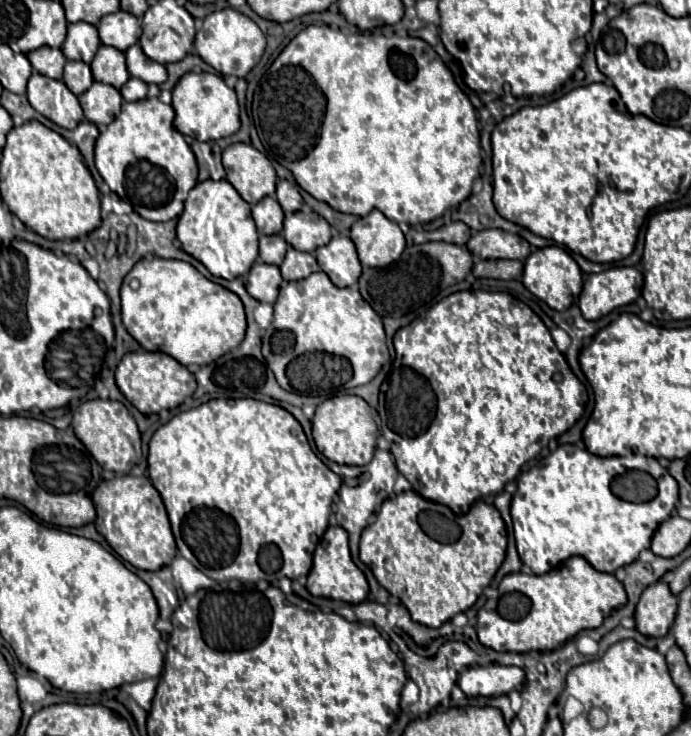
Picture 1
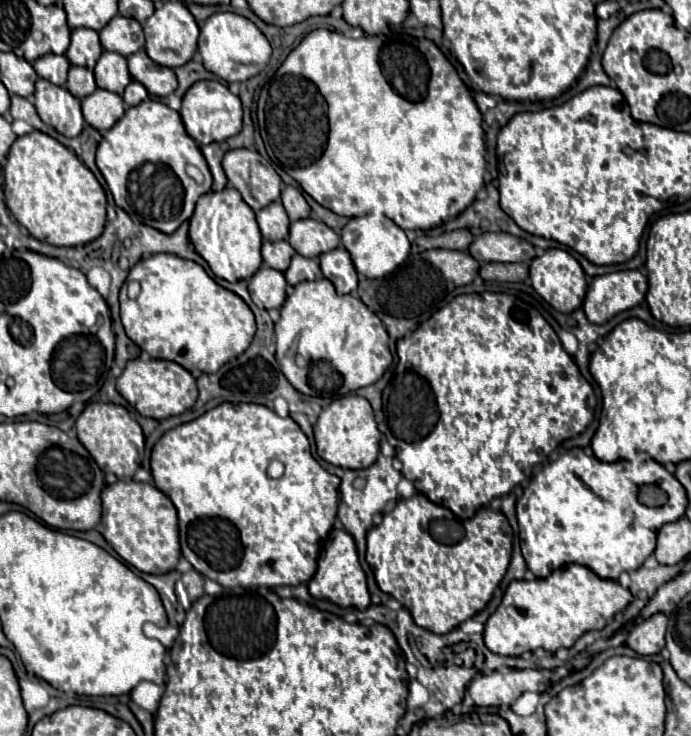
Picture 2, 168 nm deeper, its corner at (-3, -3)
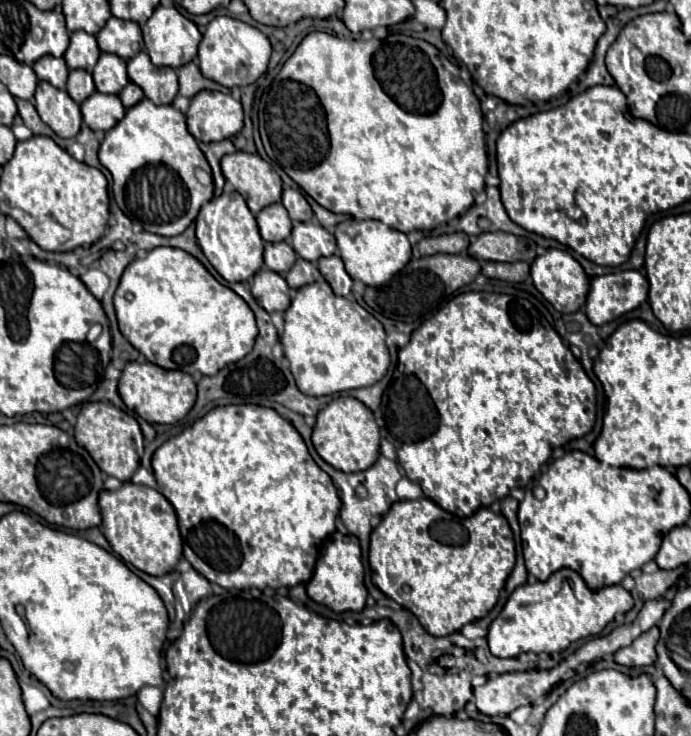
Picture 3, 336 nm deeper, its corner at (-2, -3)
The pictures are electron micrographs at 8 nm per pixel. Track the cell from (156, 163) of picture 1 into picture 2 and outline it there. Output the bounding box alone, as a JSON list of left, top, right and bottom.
[96,99,213,235]

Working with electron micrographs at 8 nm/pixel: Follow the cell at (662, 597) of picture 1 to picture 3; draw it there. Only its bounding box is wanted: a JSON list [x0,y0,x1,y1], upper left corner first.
[615,627,659,667]

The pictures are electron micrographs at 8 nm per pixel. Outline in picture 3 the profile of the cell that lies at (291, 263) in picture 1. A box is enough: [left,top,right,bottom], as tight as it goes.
[285,259,321,289]

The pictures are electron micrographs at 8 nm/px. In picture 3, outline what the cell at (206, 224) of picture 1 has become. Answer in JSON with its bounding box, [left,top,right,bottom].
[195,191,263,283]

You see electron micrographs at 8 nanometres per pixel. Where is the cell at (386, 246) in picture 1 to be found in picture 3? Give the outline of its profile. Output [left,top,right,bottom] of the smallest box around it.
[335,219,411,287]

